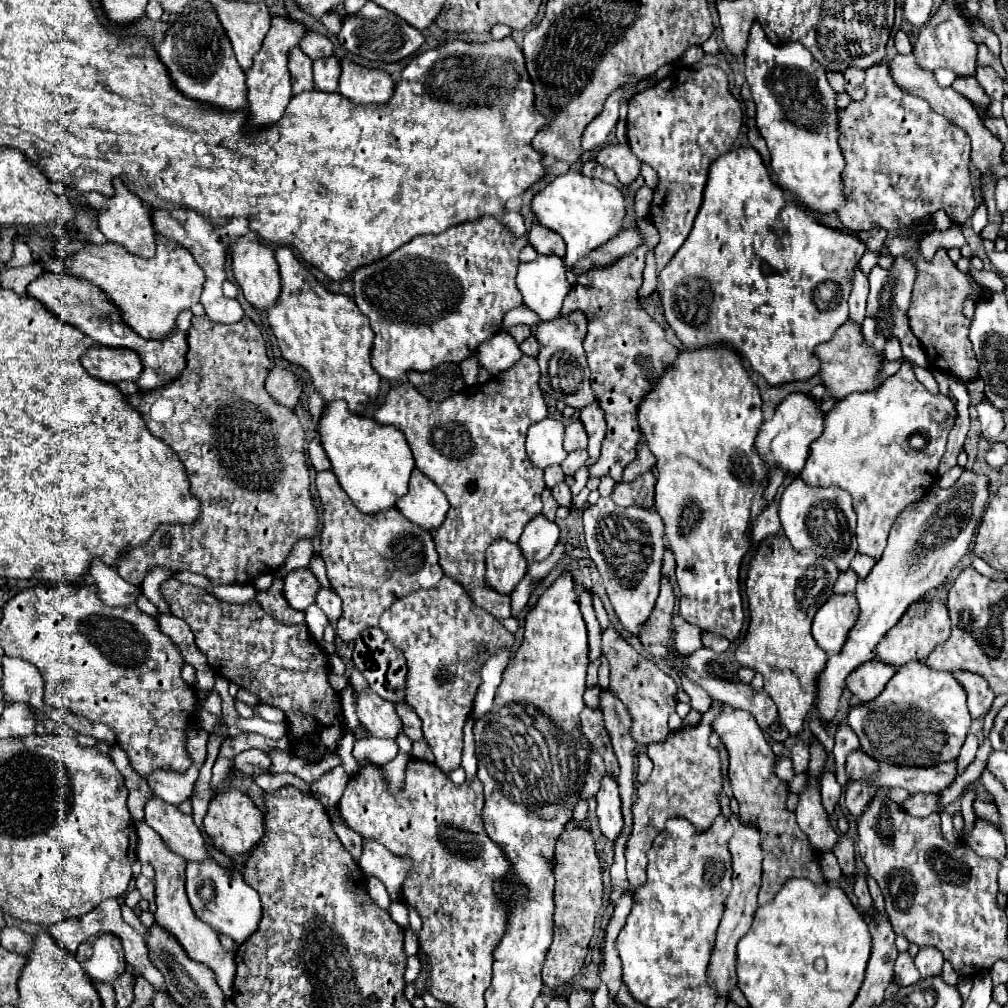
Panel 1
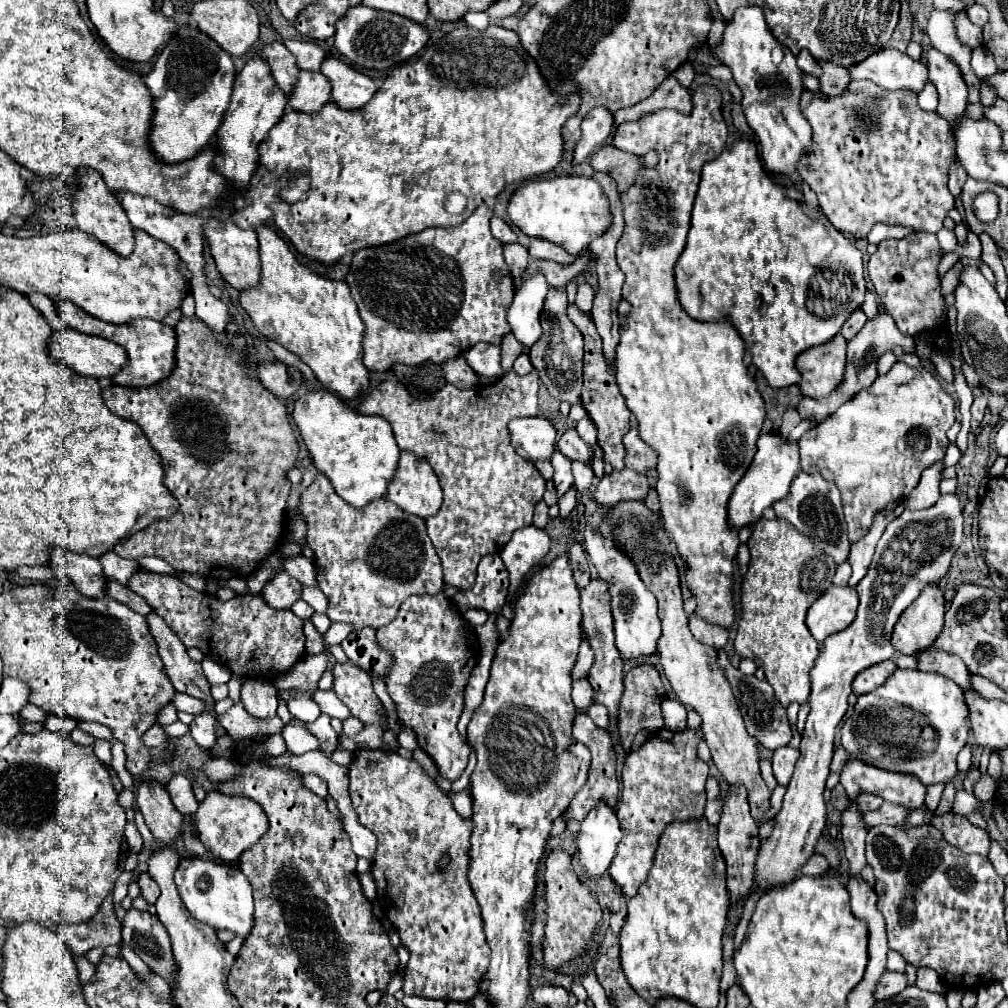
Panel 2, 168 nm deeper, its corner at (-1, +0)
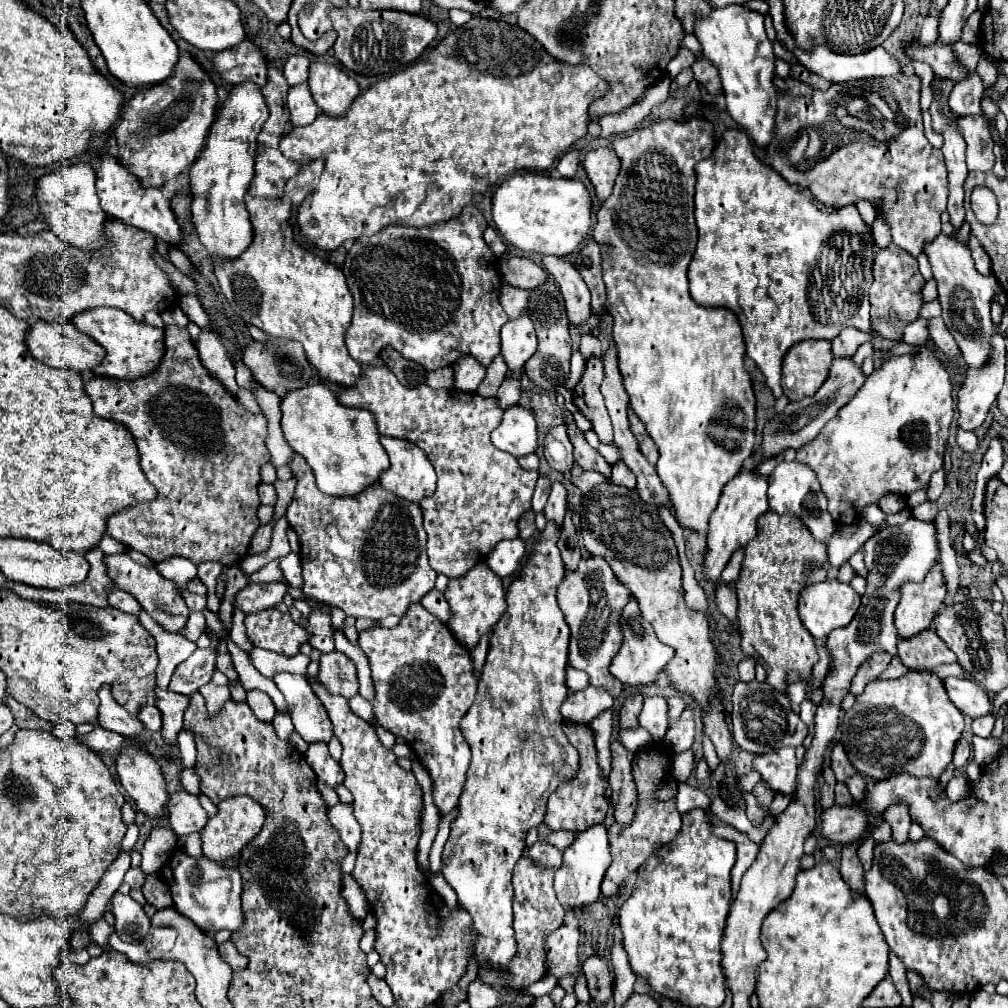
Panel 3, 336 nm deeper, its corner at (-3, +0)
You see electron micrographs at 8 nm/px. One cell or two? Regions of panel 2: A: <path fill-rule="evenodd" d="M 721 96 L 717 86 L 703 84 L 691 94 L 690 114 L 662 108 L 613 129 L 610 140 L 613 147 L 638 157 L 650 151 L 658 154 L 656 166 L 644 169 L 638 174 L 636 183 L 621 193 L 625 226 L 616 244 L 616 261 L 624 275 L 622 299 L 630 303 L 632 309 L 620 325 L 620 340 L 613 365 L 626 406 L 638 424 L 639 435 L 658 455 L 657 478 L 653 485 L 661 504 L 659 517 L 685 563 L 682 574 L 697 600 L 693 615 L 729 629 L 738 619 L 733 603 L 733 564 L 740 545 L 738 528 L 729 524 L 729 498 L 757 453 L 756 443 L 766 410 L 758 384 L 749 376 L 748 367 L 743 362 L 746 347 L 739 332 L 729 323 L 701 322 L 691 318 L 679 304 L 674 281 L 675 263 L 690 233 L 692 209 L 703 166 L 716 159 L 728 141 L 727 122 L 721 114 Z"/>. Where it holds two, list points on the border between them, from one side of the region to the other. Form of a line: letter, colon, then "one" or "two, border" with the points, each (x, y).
A: one

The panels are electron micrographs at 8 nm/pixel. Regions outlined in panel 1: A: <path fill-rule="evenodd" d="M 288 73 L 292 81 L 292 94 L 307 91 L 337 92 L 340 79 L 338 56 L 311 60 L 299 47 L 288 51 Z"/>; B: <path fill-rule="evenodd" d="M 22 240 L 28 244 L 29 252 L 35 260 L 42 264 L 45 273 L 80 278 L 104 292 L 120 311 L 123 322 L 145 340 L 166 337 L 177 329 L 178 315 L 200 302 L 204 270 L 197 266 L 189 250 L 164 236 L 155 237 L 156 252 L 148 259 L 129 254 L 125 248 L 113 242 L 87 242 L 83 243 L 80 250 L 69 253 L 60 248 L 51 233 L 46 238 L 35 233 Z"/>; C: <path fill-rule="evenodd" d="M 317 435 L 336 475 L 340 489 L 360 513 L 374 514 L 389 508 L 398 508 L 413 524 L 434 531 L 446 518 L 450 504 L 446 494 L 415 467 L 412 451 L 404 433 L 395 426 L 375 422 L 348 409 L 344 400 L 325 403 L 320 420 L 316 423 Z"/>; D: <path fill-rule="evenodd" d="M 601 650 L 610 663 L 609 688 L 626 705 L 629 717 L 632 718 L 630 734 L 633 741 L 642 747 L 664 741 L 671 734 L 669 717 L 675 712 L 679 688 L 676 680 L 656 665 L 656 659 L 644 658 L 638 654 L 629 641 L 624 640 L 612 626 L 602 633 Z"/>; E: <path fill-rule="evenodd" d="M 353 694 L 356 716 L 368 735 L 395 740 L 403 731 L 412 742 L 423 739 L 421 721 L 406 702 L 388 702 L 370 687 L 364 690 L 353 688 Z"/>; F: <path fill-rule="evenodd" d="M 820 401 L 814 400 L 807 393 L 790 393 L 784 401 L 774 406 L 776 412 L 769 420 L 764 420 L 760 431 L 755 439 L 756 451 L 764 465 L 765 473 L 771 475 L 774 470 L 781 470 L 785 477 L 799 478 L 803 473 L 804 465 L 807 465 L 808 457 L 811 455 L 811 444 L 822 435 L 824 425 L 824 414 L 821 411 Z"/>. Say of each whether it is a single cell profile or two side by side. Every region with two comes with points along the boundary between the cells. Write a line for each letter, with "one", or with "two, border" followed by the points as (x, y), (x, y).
A: two, border (313, 61), (311, 79), (314, 89)
B: one
C: two, border (415, 467), (409, 476), (407, 489), (395, 501), (395, 506)
D: one
E: two, border (395, 703), (394, 709), (403, 730)
F: one

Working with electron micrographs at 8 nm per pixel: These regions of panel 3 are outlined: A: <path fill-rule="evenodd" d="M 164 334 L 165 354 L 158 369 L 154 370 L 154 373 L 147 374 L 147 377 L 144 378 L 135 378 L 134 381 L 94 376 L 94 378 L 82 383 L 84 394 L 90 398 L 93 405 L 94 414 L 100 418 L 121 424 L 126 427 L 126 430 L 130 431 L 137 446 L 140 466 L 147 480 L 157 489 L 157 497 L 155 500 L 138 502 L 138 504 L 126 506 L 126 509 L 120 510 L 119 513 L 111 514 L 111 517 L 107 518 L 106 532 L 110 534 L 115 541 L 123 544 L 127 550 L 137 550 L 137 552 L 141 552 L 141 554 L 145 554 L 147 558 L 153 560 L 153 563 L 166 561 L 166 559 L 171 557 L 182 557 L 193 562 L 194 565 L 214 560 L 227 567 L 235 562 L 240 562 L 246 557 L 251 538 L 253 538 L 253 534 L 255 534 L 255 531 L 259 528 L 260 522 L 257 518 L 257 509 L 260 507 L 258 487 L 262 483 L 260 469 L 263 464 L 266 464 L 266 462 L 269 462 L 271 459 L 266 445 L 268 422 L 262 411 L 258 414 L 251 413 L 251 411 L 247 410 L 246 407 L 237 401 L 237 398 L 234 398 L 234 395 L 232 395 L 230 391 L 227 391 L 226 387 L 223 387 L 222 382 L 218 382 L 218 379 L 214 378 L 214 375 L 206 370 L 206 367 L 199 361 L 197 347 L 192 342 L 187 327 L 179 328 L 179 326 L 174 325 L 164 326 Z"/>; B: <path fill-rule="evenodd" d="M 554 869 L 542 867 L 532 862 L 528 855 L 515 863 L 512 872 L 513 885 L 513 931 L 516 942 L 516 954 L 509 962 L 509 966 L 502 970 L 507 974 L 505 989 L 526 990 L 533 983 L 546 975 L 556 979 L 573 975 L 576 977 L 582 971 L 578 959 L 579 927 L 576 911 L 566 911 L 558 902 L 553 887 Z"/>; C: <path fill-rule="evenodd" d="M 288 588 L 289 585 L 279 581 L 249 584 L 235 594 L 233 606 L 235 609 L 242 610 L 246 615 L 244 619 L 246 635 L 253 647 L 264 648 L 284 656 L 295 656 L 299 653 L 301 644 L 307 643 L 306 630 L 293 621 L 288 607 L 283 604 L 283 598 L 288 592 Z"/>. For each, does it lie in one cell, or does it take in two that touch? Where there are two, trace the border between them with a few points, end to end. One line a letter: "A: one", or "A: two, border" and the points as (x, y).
A: one
B: two, border (566, 911), (562, 922), (546, 937), (544, 943), (546, 949), (545, 966), (548, 974)
C: two, border (282, 603), (279, 602), (246, 615)

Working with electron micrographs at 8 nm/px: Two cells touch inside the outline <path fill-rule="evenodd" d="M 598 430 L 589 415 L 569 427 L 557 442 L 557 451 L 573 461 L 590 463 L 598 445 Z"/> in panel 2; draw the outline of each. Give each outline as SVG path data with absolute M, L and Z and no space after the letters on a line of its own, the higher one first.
M583 416L579 422L575 423L575 427L581 439L590 448L590 452L595 453L595 448L598 445L598 430L590 416Z
M575 426L569 427L561 435L557 442L557 451L573 461L584 462L585 464L590 463L593 456L590 448L577 433Z

